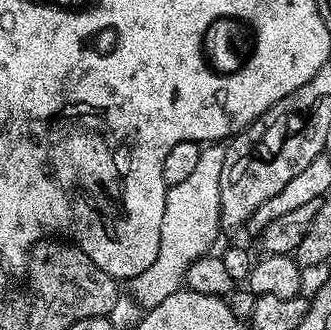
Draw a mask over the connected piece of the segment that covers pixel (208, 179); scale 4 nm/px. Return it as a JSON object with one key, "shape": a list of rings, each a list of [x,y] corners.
{"shape":[[[223,144],[204,145],[201,156],[193,167],[193,173],[183,183],[167,188],[165,212],[161,216],[161,244],[157,248],[157,260],[153,260],[153,264],[149,264],[145,272],[141,272],[129,282],[132,296],[143,308],[161,304],[161,300],[184,289],[191,265],[202,254],[210,252],[215,237],[221,234],[221,167],[225,164],[226,151],[227,147]]]}

